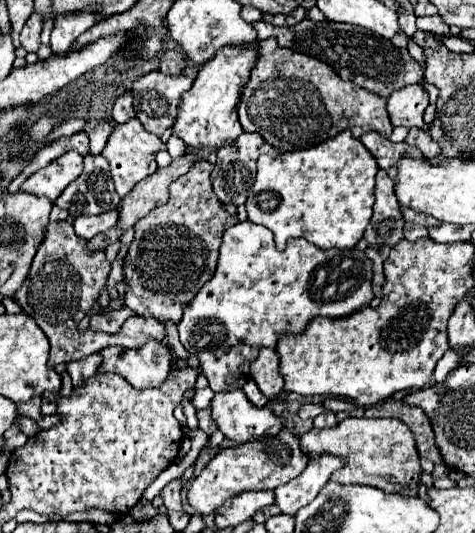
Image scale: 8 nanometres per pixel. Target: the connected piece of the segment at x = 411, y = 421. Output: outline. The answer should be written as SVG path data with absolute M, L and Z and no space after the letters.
M388 401L388 409L380 407L380 409L372 409L366 411L366 407L356 407L352 405L350 409L352 417L364 417L364 415L372 415L372 417L394 417L400 419L402 423L406 423L410 427L410 431L414 433L416 439L416 449L420 459L428 459L432 463L440 463L442 457L438 453L438 447L434 443L434 433L430 427L428 417L424 415L422 409L418 407L408 407L402 401Z

